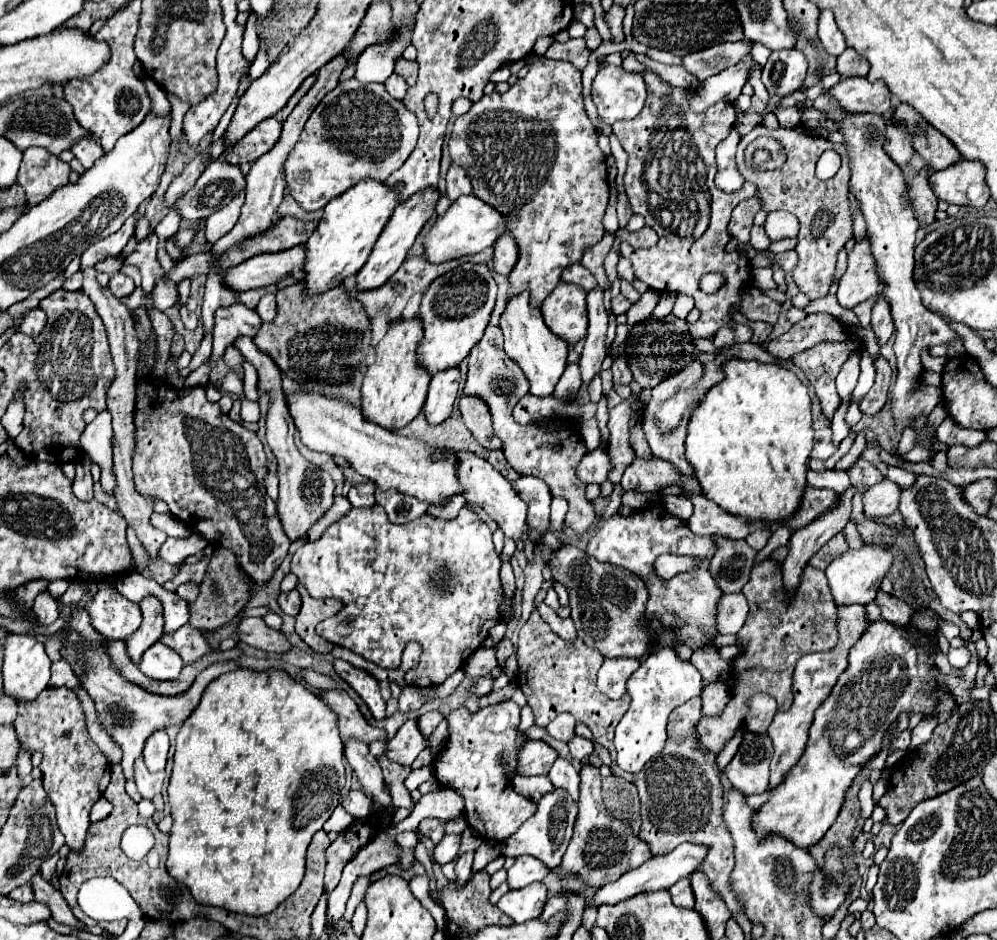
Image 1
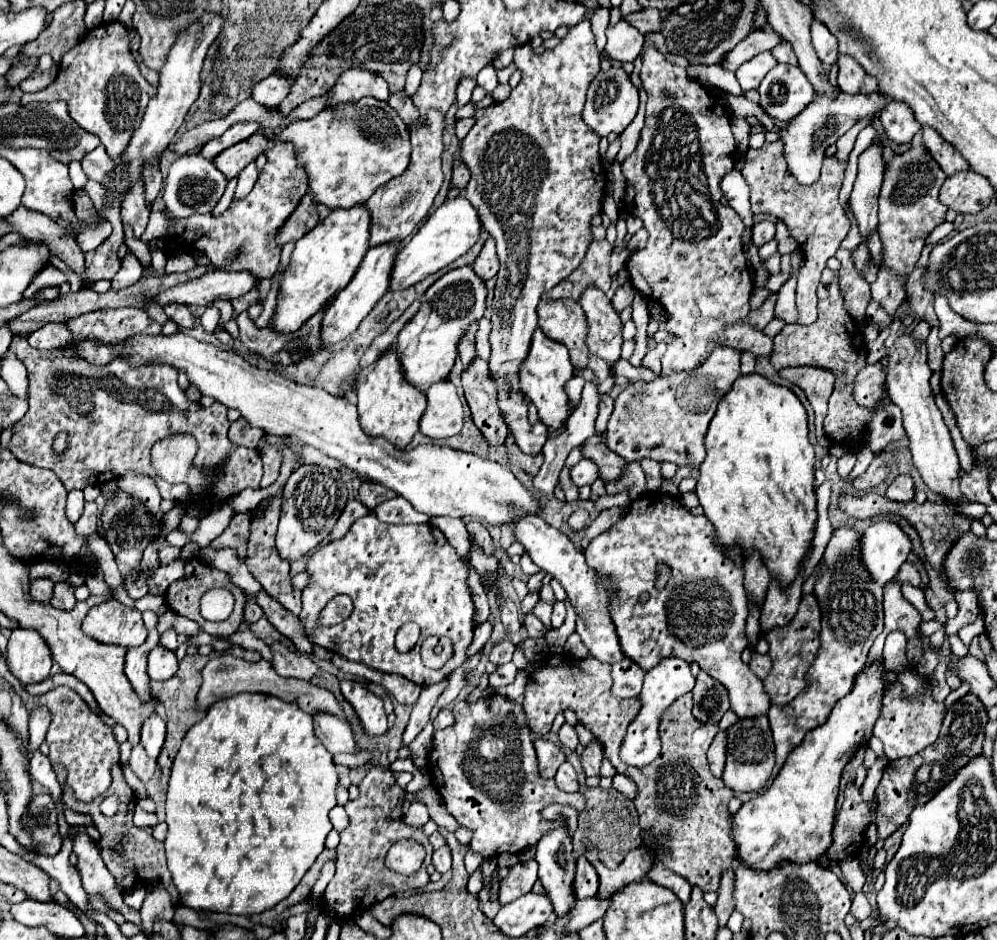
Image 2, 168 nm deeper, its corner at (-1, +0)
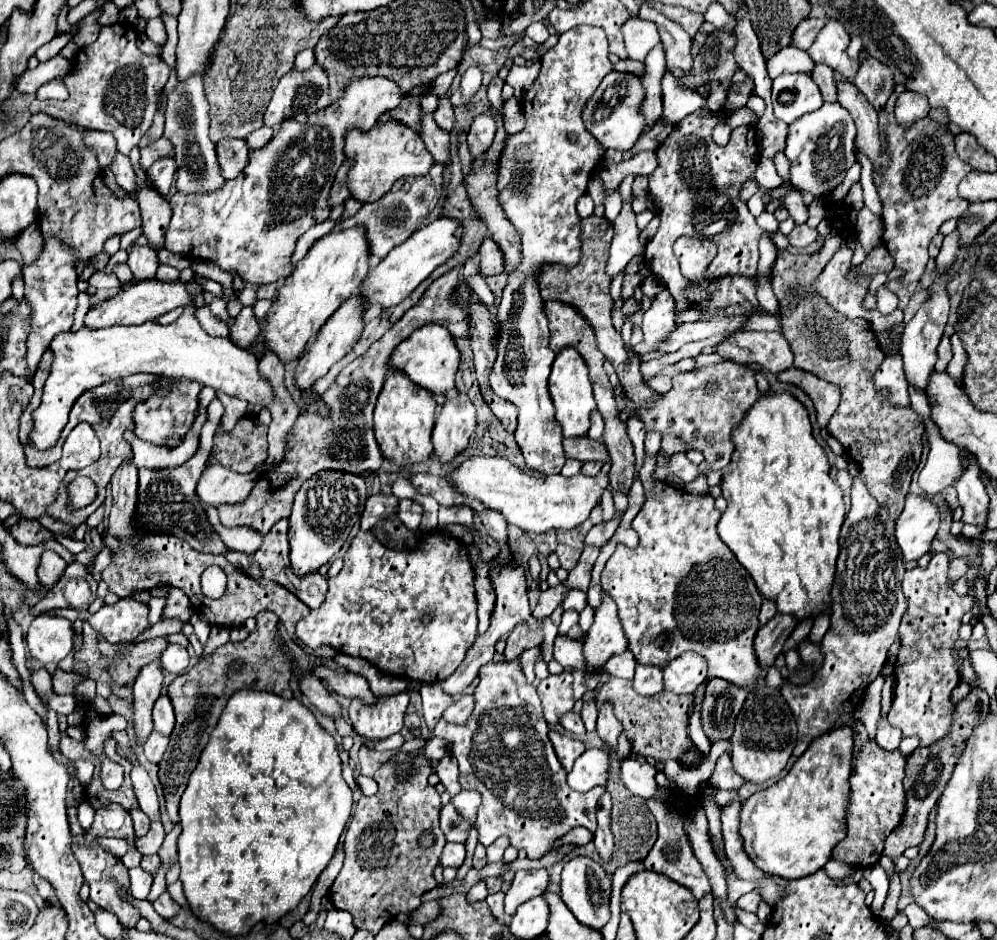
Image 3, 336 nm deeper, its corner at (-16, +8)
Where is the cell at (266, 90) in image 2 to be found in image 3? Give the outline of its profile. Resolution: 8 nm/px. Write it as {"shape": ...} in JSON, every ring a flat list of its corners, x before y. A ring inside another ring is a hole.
{"shape":[[302,50,298,56,296,56,296,64,294,64,294,68,298,68,298,70,306,70,306,68,310,68,312,66,312,62,316,62,316,58,314,58,314,50]]}

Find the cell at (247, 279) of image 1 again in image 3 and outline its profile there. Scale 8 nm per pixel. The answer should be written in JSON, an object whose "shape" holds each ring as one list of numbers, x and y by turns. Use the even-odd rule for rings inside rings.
{"shape":[[144,280,138,284,132,284,124,290,120,290,114,298,104,300,102,304,94,306,88,310,84,326,88,328,106,328,106,326,138,326,144,324,148,320,156,320,158,316,178,308,178,306,186,306,192,304,190,294,186,292,186,284,182,280,176,282,160,282,160,280]]}

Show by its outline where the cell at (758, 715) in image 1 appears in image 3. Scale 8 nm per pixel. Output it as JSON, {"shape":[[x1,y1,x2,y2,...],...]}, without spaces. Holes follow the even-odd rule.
{"shape":[[644,456,644,464,638,472,646,492,642,510,632,520,632,528,638,532,640,542,636,548,618,544,616,552,602,570,602,590,618,606,618,618,628,638,628,650,634,654,638,664,650,664,666,668,672,658,692,650,708,660,710,676,728,680,736,686,756,686,756,674,760,672,754,656,754,636,758,632,758,610,762,596,756,590,750,574,736,560,732,550,720,540,716,524,720,512,714,508,714,498,694,496,686,490,672,488,662,480,654,478,656,456]]}

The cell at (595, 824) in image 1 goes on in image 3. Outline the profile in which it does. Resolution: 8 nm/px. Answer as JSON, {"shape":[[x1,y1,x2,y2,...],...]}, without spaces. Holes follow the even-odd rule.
{"shape":[[604,702,604,704,602,704,596,730,598,730,600,738,602,738,610,748,616,746,616,740,618,740,618,736,620,736,620,732,622,732,622,724,620,724,620,720,614,716,614,710,612,710,612,704,610,704,610,702]]}

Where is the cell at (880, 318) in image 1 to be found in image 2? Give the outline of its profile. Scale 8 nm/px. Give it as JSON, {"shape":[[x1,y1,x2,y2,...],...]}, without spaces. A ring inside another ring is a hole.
{"shape":[[923,146,911,148,909,152,899,154,891,162,887,162,885,180,879,194,879,228,877,228,883,242,883,258,887,268,881,270,877,280,871,284,871,296,891,316,897,314,897,308,905,300,905,280,913,270,913,266,917,264,929,232,937,224,945,222,947,208,939,202,939,188,945,182,945,178,947,178,945,172,939,168,939,164,931,158,931,154]]}

